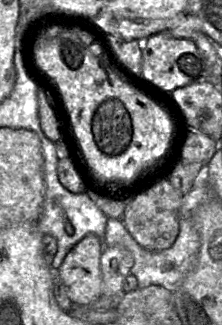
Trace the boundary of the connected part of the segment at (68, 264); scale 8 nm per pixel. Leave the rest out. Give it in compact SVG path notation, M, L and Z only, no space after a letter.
M95 234L81 239L66 255L58 269L73 304L88 306L102 296L100 258L104 241Z

